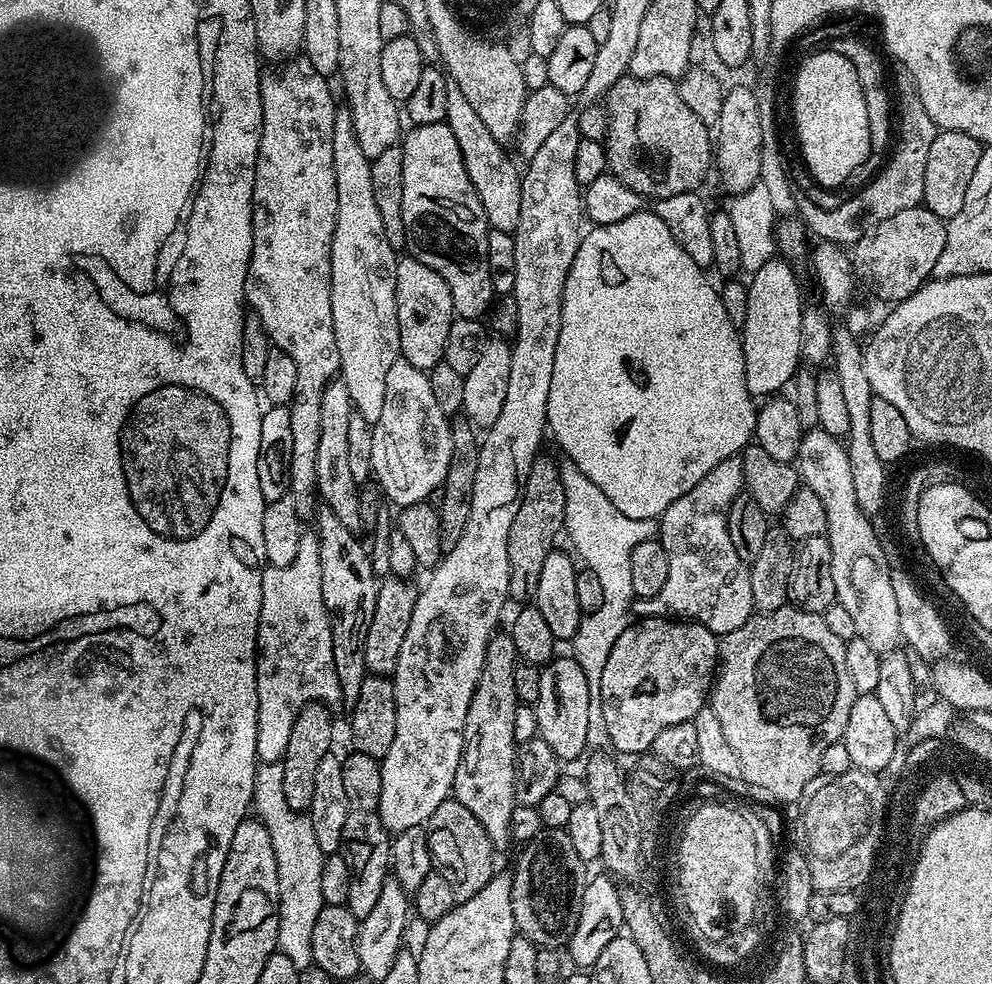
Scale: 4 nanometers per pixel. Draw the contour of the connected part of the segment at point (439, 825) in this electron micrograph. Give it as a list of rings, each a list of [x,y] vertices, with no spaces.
[[[449,798],[438,806],[438,810],[434,810],[434,814],[430,814],[426,831],[435,871],[450,882],[454,898],[457,902],[474,898],[474,894],[478,894],[478,890],[482,890],[482,886],[486,886],[494,874],[494,849],[486,830],[482,830],[482,822],[478,822],[478,818],[474,818],[474,814],[470,814],[462,802]]]

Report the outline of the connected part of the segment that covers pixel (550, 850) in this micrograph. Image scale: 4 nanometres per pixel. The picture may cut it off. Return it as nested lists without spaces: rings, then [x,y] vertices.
[[[545,828],[521,848],[524,849],[516,860],[516,872],[511,873],[512,909],[517,933],[530,938],[530,942],[534,942],[537,948],[563,949],[574,934],[574,926],[578,926],[582,898],[590,882],[589,865],[582,858],[578,858],[578,850],[574,850],[574,845],[570,843],[567,831],[563,828]]]

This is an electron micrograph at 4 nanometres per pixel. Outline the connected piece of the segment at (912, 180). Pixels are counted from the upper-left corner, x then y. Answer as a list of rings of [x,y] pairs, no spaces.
[[[897,67],[895,71],[894,92],[898,97],[898,136],[900,132],[901,144],[897,146],[892,157],[887,157],[886,163],[872,179],[863,185],[863,189],[868,191],[868,220],[812,220],[812,225],[807,229],[813,237],[820,236],[816,238],[821,241],[841,246],[857,244],[883,220],[898,214],[898,210],[910,210],[923,205],[926,158],[930,155],[930,145],[934,142],[938,129],[934,118],[926,114],[922,98],[918,98],[918,90],[914,86],[914,78],[910,78],[910,70]]]

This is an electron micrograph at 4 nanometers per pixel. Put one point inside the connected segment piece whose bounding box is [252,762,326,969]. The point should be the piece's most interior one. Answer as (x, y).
(300, 859)

